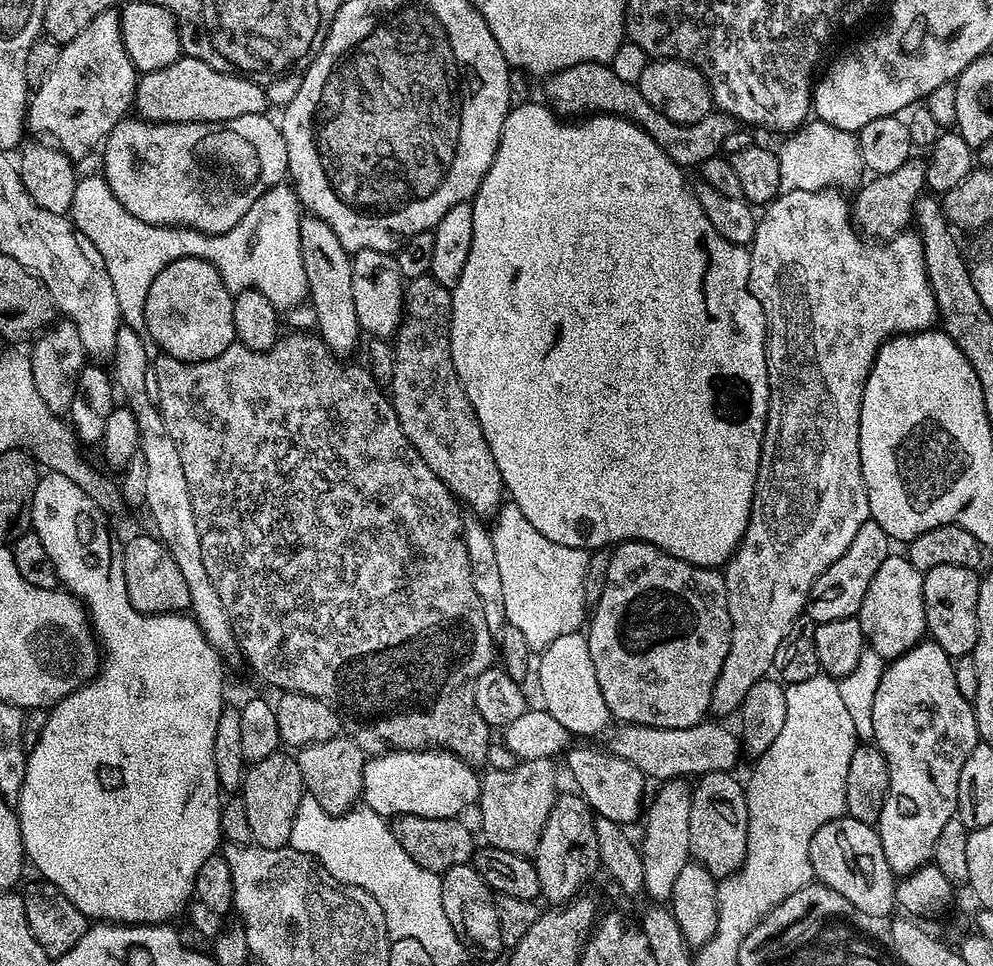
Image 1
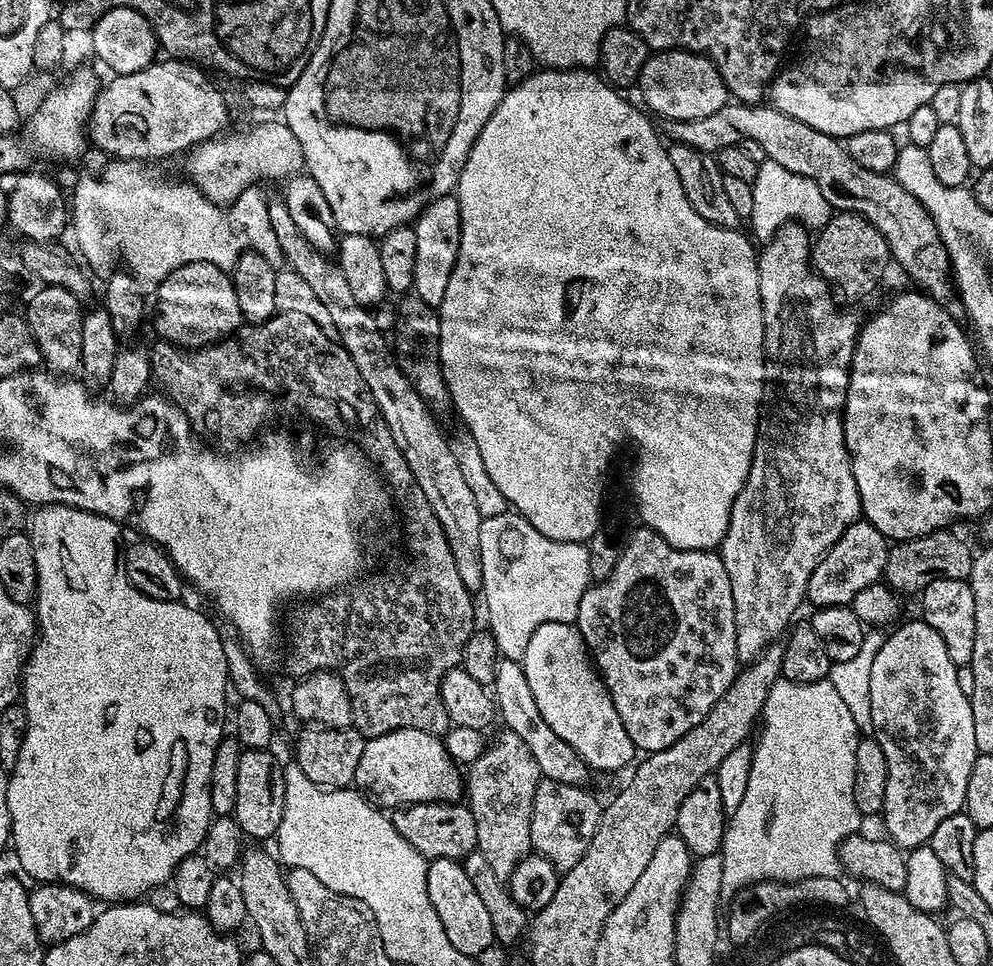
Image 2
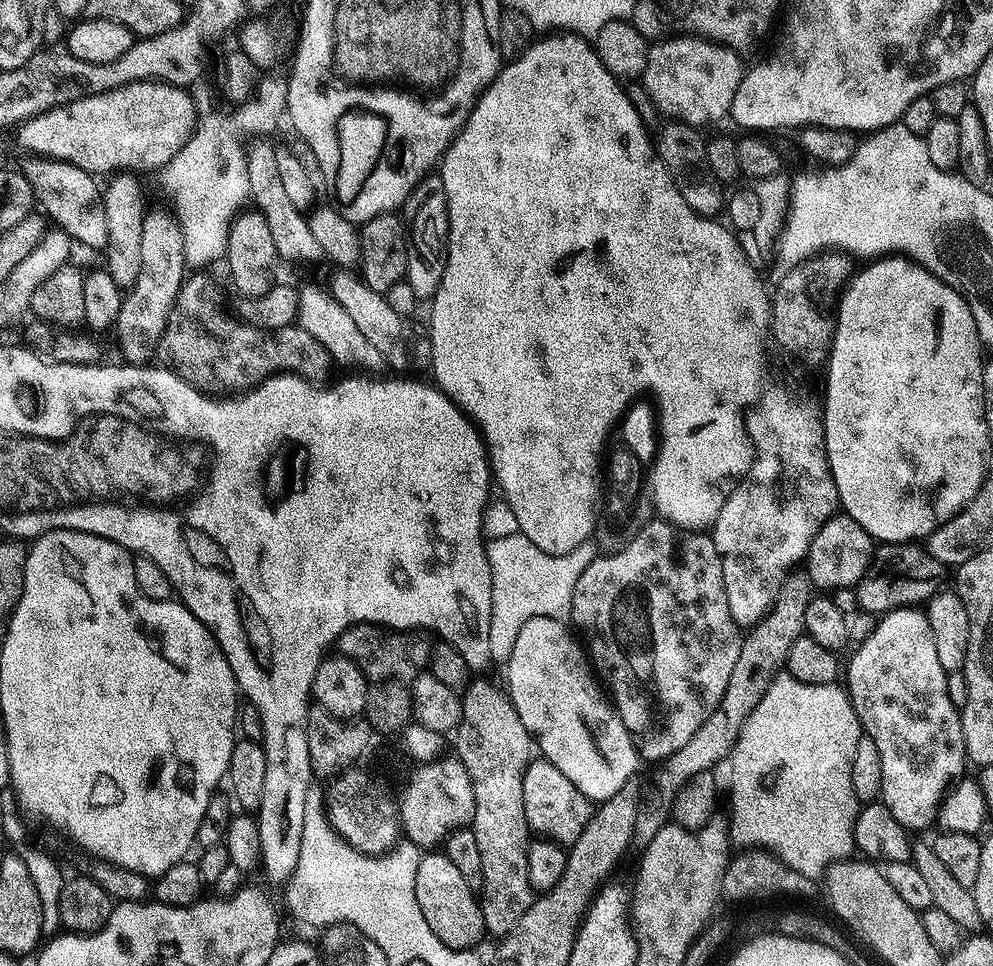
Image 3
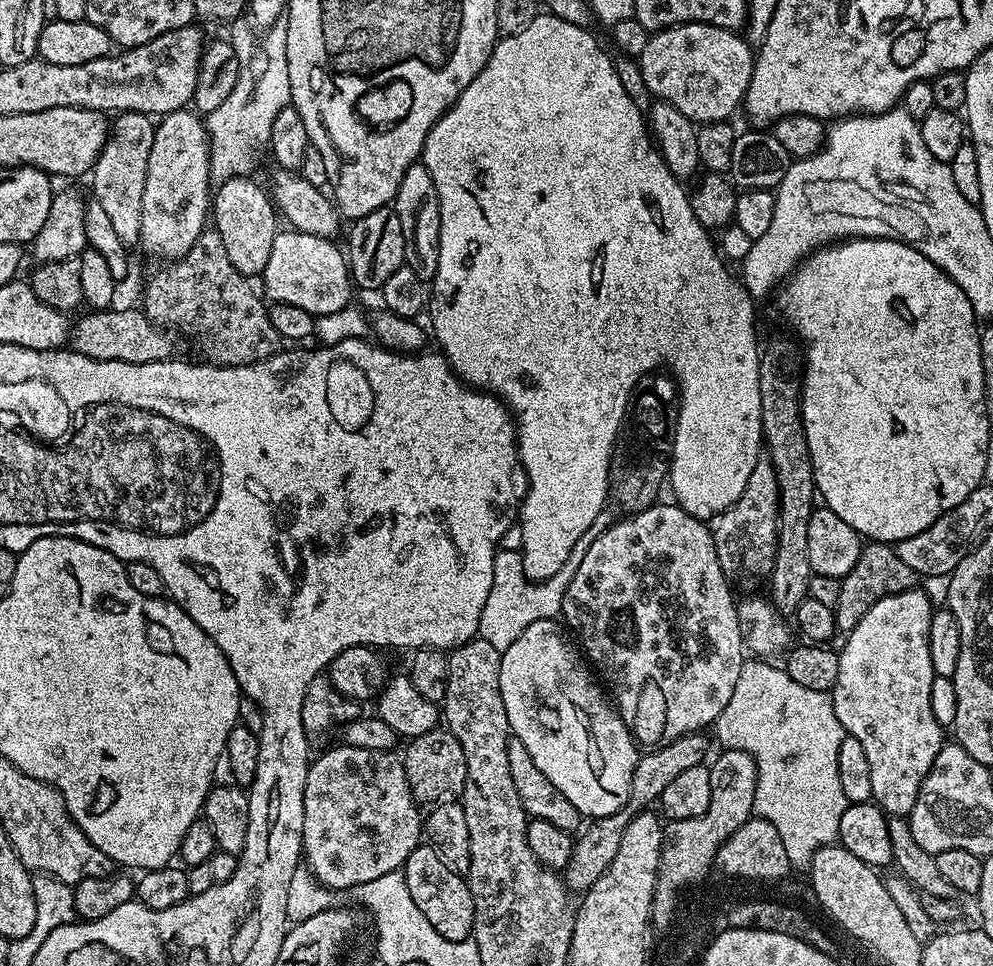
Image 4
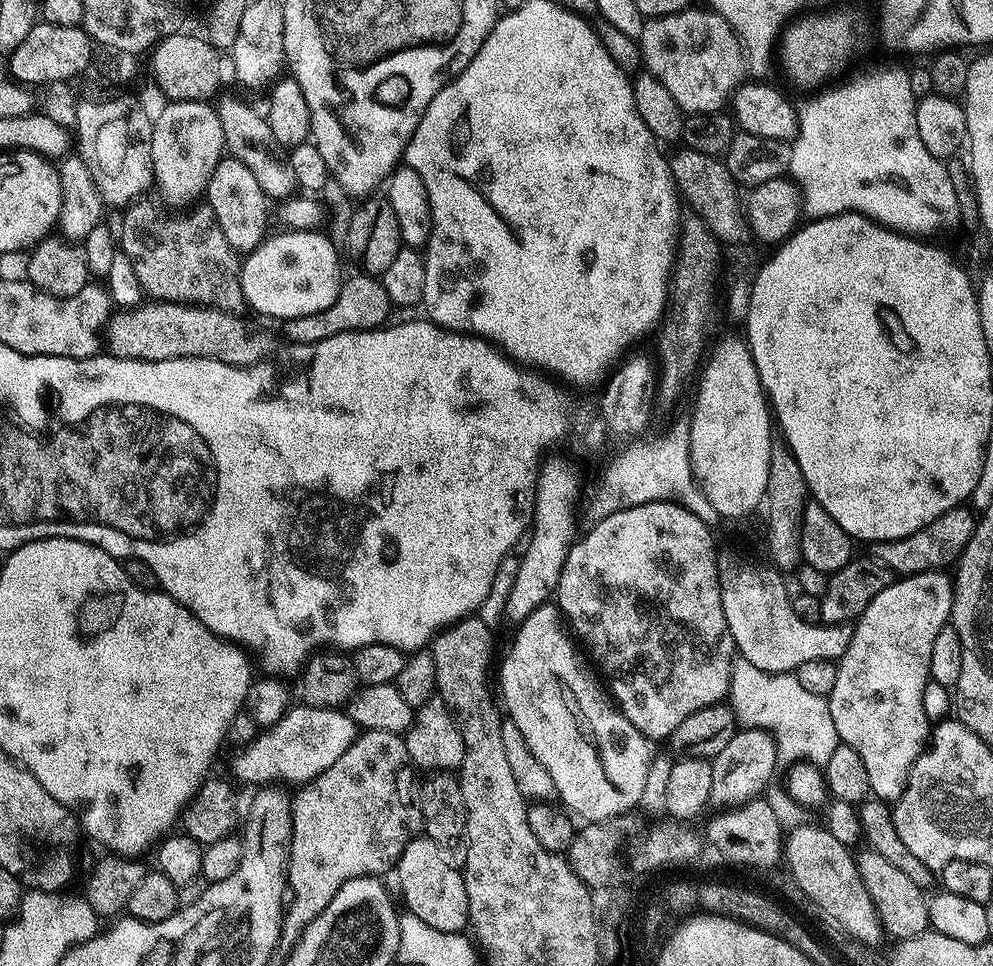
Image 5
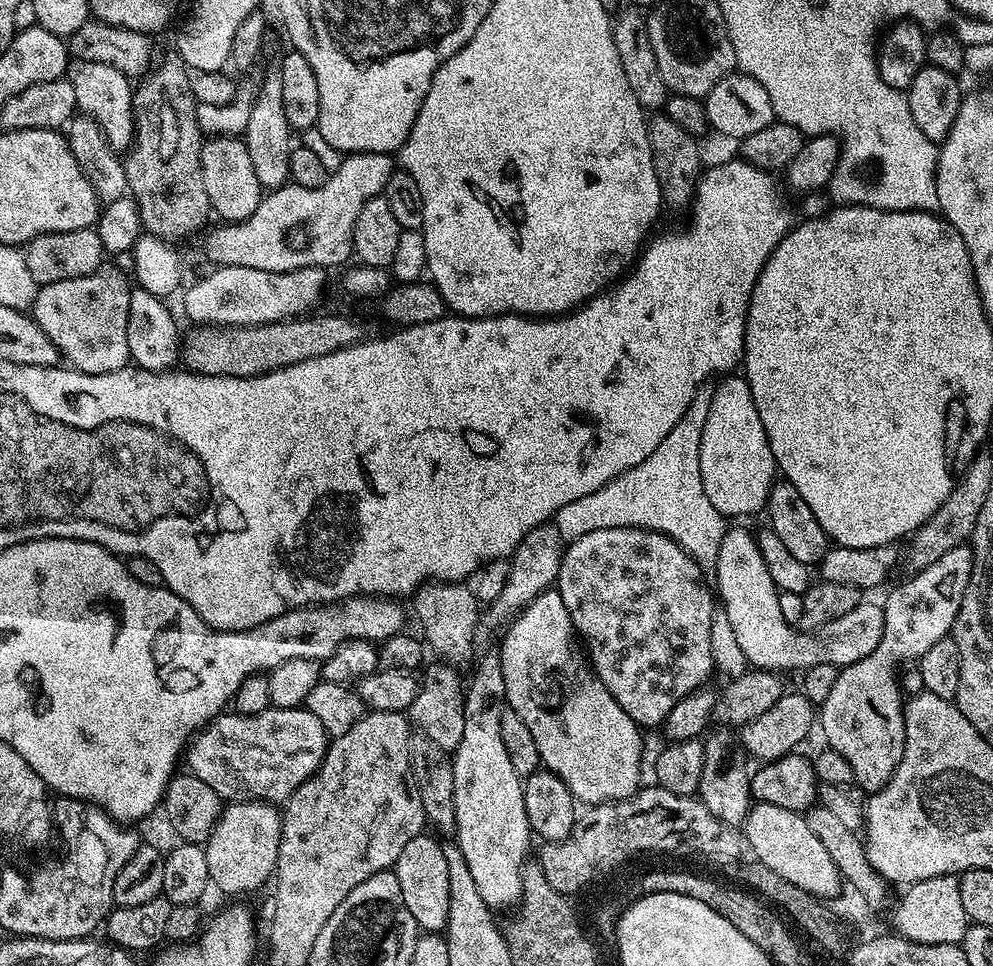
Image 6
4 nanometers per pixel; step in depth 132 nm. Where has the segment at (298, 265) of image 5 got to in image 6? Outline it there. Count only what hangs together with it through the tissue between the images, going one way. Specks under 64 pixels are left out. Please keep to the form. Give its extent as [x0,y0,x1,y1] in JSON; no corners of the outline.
[184,265,325,327]

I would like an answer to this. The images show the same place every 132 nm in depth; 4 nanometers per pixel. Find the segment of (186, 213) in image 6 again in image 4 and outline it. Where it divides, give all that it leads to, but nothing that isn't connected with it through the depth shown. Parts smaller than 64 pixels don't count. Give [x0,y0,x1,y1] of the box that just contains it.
[143,231,282,366]

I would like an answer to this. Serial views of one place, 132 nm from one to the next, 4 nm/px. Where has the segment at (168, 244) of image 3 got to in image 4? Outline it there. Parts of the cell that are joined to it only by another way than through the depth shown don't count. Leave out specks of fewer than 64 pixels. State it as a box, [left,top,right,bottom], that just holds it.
[139,111,213,262]

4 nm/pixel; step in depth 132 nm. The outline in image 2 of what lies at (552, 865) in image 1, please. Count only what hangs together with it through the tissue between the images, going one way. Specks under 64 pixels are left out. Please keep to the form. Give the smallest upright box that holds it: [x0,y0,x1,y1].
[530,779,601,870]

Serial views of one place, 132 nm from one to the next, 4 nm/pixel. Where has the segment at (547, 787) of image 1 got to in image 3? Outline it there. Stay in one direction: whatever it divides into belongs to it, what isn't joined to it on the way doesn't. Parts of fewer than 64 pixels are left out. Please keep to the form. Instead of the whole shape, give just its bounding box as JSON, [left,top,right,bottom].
[454,678,534,934]

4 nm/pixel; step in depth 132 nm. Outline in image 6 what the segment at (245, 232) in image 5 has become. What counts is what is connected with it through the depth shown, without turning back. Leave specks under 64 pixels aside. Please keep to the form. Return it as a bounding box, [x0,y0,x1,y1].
[200,136,262,222]

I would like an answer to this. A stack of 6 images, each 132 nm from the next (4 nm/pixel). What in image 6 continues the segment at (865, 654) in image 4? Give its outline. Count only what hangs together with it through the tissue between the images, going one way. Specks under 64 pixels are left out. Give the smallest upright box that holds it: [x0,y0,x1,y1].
[818,546,972,794]

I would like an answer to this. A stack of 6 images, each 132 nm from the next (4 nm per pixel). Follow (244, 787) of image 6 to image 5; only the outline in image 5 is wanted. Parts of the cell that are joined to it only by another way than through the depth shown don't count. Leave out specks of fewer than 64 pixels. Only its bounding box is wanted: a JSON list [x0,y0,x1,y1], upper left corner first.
[232,706,357,786]

